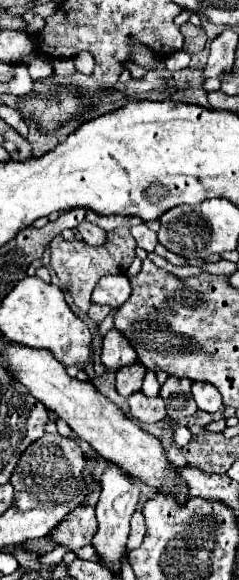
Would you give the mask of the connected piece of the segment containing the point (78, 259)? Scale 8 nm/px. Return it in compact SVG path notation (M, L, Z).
M120 227L120 229L112 229L106 233L106 243L100 247L92 247L86 241L66 241L60 235L52 239L50 243L50 255L52 255L52 269L56 271L60 283L72 293L74 303L86 313L90 307L90 293L94 289L94 285L100 281L100 277L104 275L120 275L126 273L128 267L134 261L134 249L136 249L136 241L134 237L130 237L130 229L128 227Z

